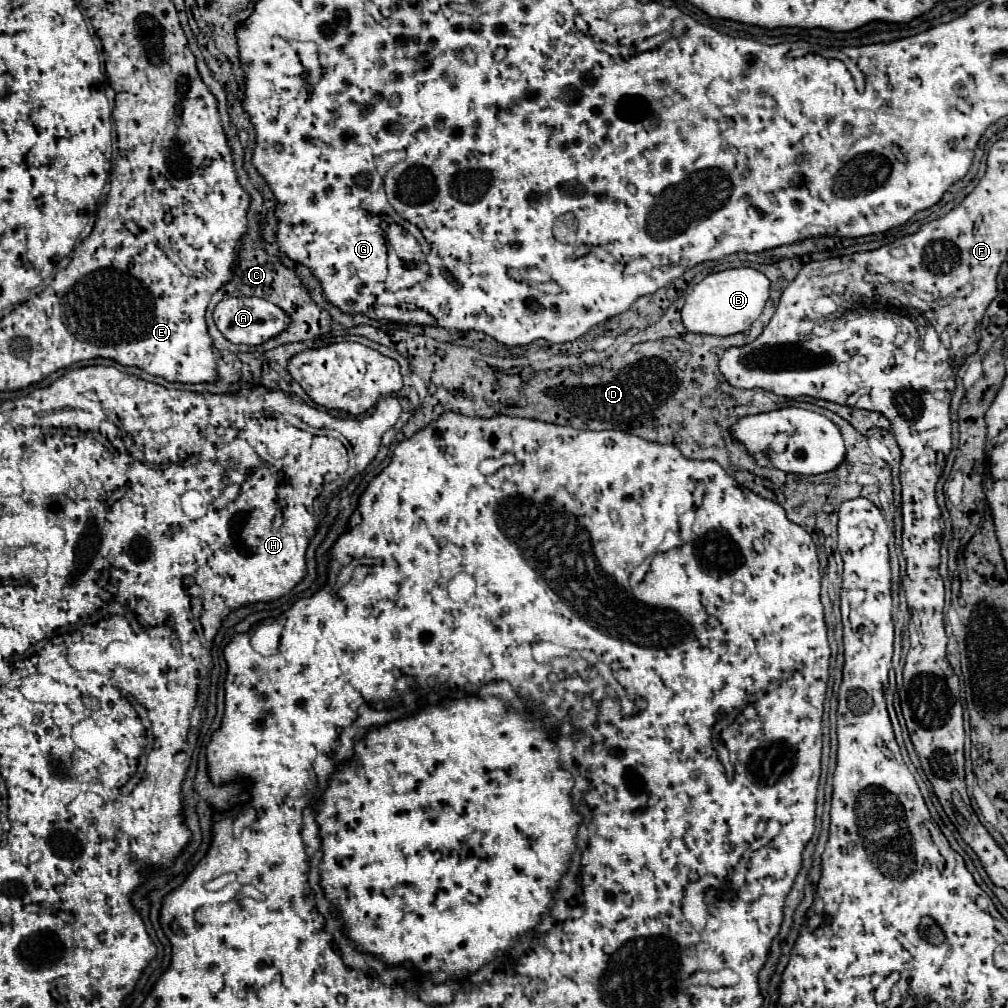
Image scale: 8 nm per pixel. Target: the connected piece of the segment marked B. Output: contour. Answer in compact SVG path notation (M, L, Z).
M732 268L708 274L696 288L688 294L682 308L682 322L688 332L710 334L710 336L732 336L746 332L754 320L762 314L764 304L768 302L770 282L768 278L754 268Z

